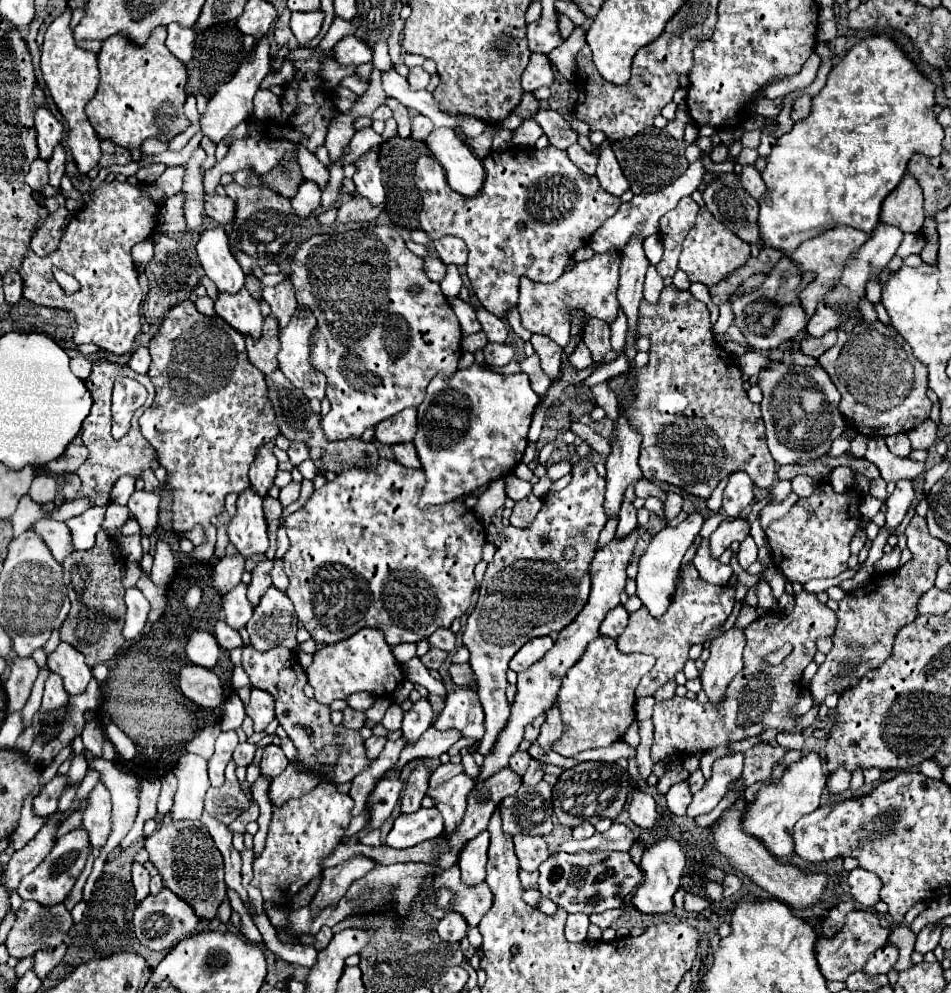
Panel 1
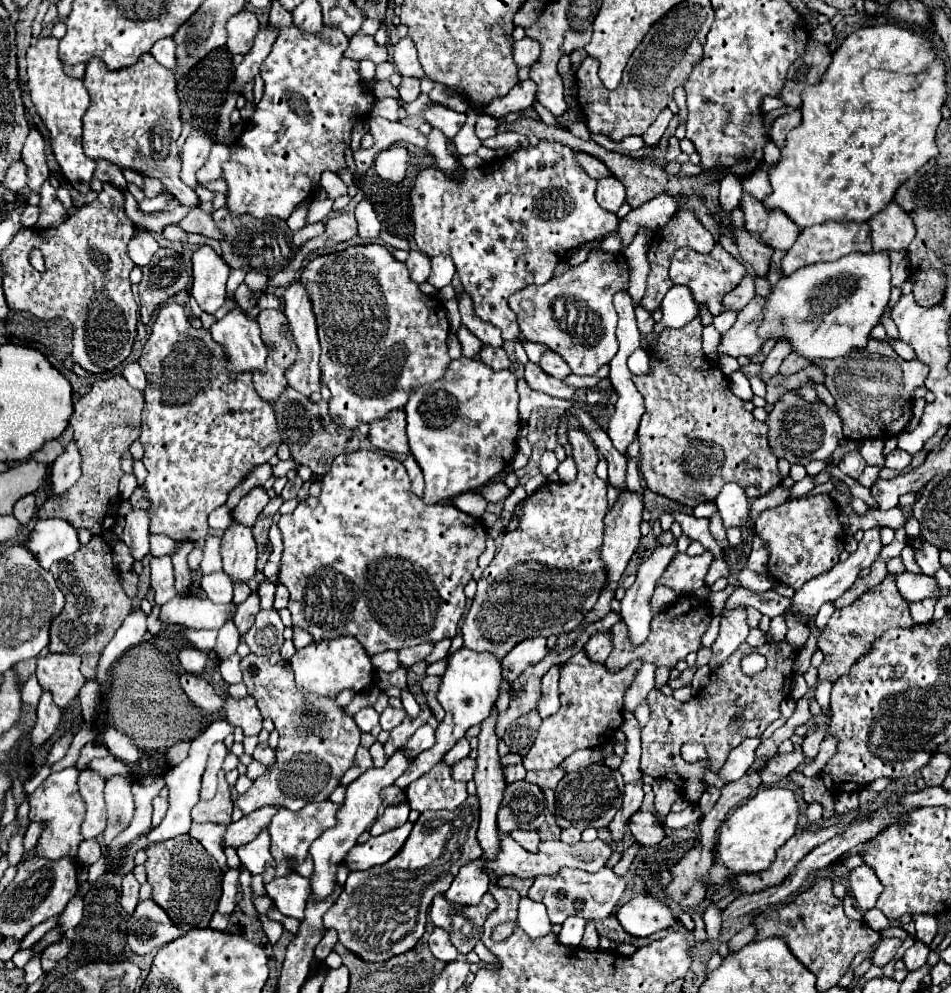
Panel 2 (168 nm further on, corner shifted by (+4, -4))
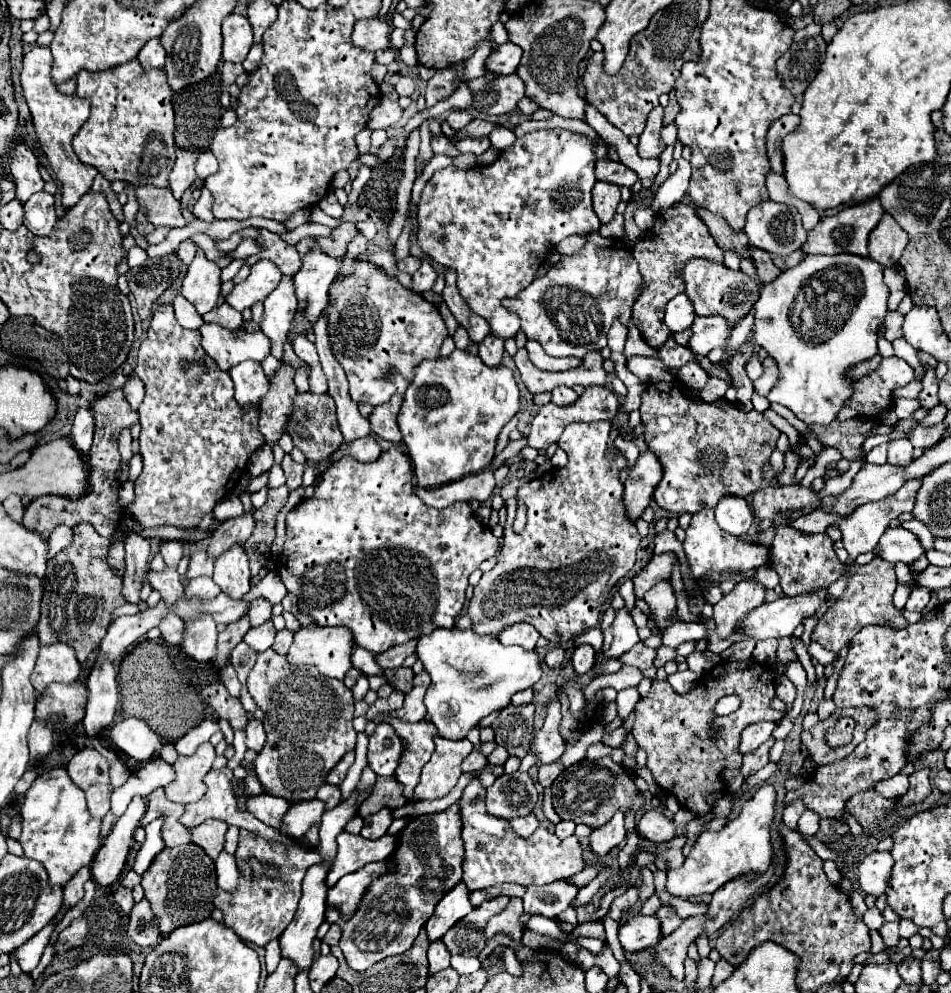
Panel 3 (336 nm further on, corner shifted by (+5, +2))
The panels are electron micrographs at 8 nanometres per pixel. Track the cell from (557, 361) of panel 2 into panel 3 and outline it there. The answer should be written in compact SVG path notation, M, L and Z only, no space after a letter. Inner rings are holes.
M528 342L526 344L526 350L530 354L530 360L540 368L540 370L570 370L574 366L578 366L582 360L574 358L574 356L568 356L568 358L554 358L550 354L544 352L542 344L538 342Z

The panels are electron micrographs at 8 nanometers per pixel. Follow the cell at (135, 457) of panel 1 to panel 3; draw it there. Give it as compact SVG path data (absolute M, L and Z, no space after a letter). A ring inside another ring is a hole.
M116 388L110 394L98 396L92 402L92 412L94 412L94 444L88 456L88 472L90 472L90 482L88 482L88 490L82 498L78 500L70 500L66 496L42 496L32 500L32 504L26 508L24 514L24 526L30 530L38 530L42 532L42 536L50 536L50 532L58 526L58 524L66 524L66 526L76 526L80 522L88 522L94 526L94 530L100 536L110 538L112 532L116 530L116 526L120 524L120 518L124 514L124 510L118 506L118 490L120 490L120 480L116 476L116 470L120 468L120 452L118 450L118 436L124 428L132 428L138 422L138 412L132 410L132 406L128 404L124 390Z

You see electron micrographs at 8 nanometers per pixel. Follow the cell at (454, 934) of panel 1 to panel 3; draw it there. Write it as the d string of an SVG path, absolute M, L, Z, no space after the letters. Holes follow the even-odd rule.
M442 940L430 942L430 948L428 948L428 964L430 964L428 968L430 968L430 974L450 966L450 958L452 958L452 954L448 952L448 948L444 946Z

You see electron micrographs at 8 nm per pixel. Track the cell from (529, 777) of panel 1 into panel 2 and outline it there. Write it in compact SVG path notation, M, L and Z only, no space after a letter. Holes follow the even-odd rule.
M553 768L553 770L547 770L547 772L527 772L527 778L531 784L537 784L539 788L555 788L559 784L559 780L565 776L565 770L561 768Z

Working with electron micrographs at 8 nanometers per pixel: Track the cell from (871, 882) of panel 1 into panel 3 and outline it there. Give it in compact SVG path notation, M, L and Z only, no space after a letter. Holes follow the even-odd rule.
M872 852L858 866L858 884L864 894L882 896L894 860L888 852Z

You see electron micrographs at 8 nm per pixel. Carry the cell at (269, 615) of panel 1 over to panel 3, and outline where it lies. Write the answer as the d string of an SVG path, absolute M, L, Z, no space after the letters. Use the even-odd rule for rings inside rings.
M272 620L260 624L260 626L254 626L246 632L244 636L244 642L256 650L256 652L262 652L262 650L268 650L272 644L274 644L274 636L276 636L276 628L272 624Z

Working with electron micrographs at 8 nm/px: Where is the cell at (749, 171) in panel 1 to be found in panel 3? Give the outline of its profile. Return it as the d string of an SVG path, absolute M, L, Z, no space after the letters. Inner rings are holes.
M772 200L760 202L748 212L744 232L754 248L778 256L792 254L806 242L806 230L798 210Z

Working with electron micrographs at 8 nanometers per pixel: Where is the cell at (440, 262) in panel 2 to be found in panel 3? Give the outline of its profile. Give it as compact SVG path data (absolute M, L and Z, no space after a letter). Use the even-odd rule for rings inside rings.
M424 258L424 260L422 260L422 266L418 268L418 272L412 276L412 290L418 290L418 292L432 290L436 278L438 278L436 268L430 264L430 260Z

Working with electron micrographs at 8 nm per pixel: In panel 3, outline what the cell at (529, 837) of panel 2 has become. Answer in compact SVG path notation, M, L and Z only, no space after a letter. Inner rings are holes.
M528 814L528 816L522 816L522 818L514 818L514 820L510 820L510 824L512 824L514 832L518 836L522 836L522 838L532 836L534 830L538 828L538 820L536 820L534 814Z

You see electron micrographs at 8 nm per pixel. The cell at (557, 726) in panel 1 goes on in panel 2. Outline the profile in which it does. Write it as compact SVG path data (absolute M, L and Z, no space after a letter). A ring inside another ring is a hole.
M551 666L549 672L543 676L543 682L541 682L543 696L541 696L539 706L537 706L541 718L549 718L551 714L555 714L559 710L557 682L559 682L559 666Z

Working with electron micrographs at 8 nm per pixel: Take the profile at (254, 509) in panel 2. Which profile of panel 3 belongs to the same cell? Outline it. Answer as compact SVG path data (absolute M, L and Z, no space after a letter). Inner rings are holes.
M244 512L244 516L218 524L218 528L214 530L214 536L208 544L208 554L216 558L218 554L224 552L224 548L230 548L230 544L244 542L252 534L252 530L254 530L252 512Z

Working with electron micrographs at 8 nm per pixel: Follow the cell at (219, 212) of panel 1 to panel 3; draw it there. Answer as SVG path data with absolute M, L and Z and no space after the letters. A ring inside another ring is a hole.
M138 58L130 60L128 64L114 66L102 72L88 72L82 70L76 76L78 88L76 94L90 100L90 118L74 136L74 152L84 164L94 166L100 174L108 180L124 180L128 184L154 184L166 188L168 174L174 166L174 110L172 110L172 90L166 82L164 68L152 68L146 72Z

